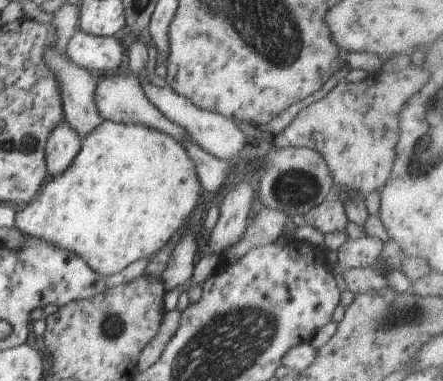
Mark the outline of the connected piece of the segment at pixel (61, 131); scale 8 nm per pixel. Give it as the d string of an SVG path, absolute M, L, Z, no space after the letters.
M61 120L61 123L49 133L45 148L45 167L47 175L59 177L69 169L73 159L81 149L82 139L79 133L67 123Z

